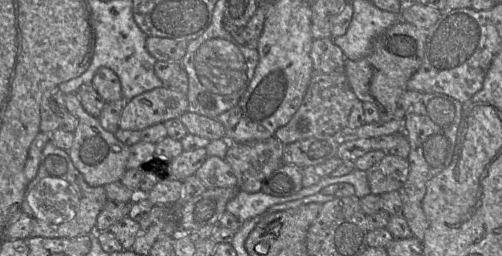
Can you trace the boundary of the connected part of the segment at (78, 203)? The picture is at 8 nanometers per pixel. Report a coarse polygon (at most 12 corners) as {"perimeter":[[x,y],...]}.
{"perimeter":[[50,140],[20,209],[31,236],[96,232],[107,201]]}

